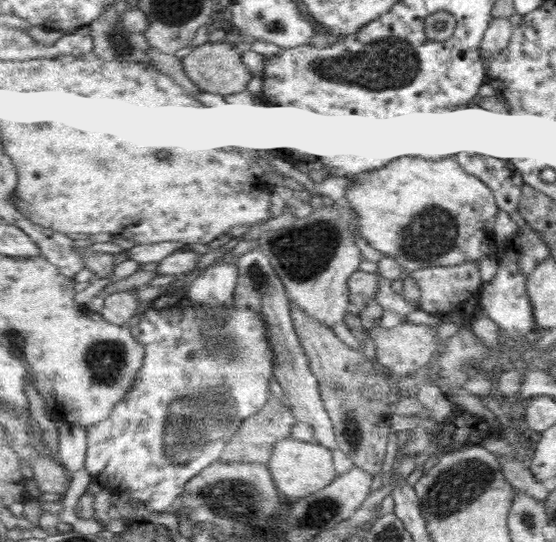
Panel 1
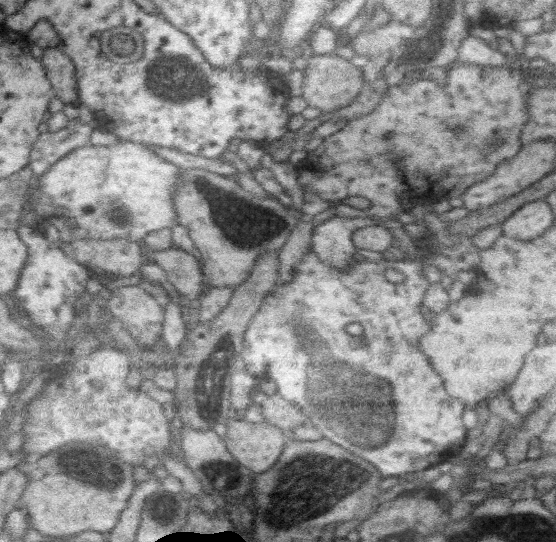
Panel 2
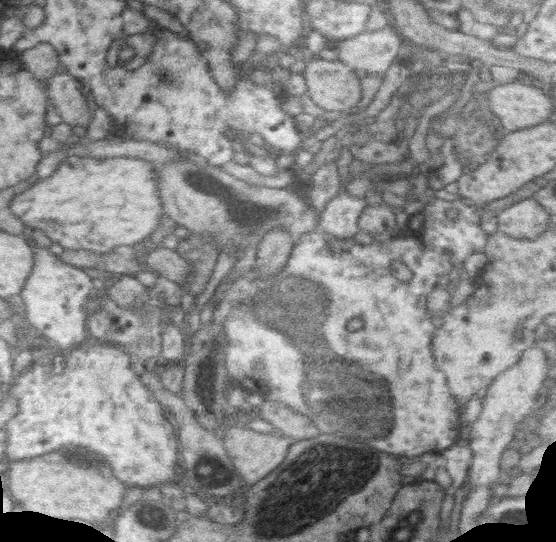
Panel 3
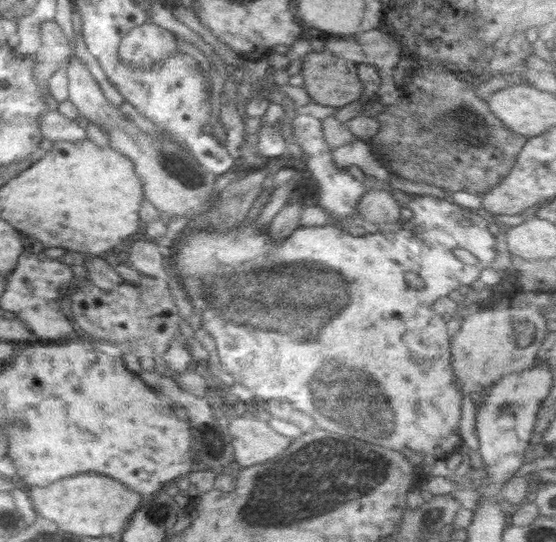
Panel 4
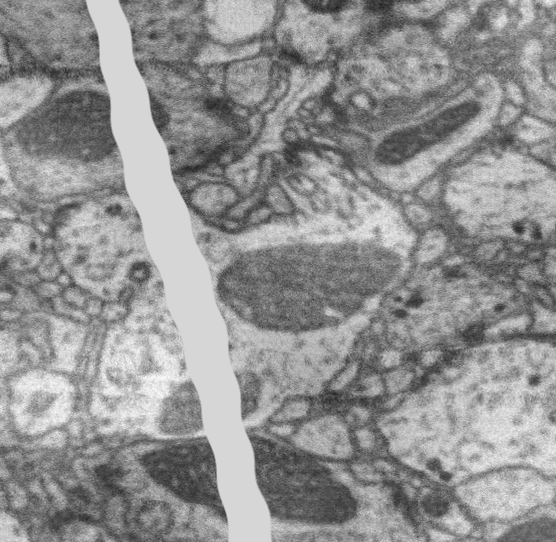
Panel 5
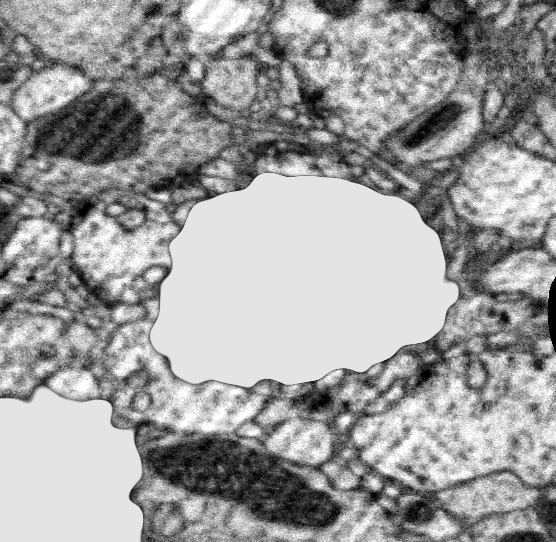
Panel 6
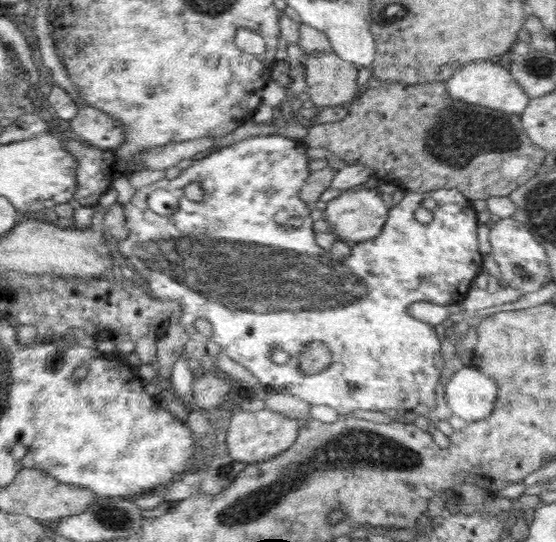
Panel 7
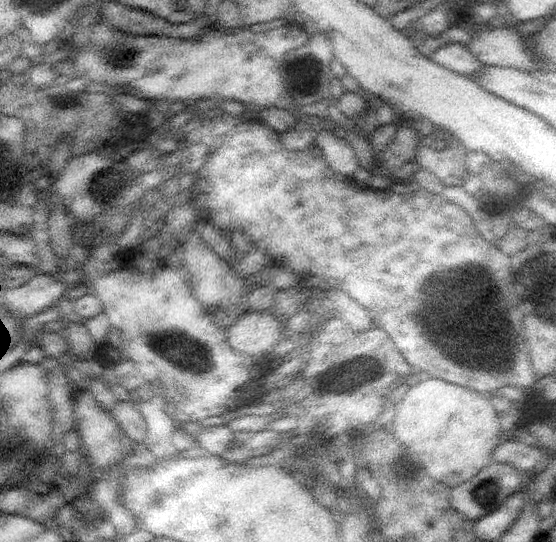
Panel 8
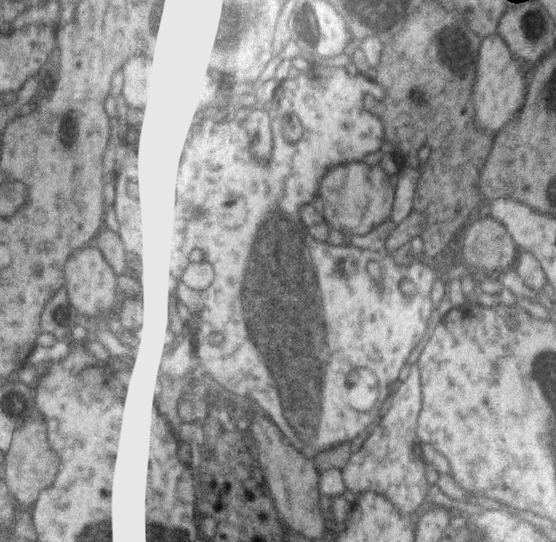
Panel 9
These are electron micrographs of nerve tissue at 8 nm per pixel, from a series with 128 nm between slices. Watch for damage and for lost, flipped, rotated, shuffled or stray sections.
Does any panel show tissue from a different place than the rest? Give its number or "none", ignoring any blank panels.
8

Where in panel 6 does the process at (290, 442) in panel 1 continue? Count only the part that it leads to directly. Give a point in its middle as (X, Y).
(308, 443)

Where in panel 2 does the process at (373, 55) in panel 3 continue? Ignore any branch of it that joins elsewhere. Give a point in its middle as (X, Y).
(395, 34)

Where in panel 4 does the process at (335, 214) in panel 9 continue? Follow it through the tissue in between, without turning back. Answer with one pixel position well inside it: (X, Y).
(378, 205)

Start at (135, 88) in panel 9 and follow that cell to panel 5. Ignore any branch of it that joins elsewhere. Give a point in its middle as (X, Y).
(41, 401)

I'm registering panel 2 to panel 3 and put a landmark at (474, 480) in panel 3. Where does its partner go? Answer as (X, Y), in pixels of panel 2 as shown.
(486, 485)

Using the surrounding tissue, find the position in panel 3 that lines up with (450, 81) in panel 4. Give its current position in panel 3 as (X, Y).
(437, 81)

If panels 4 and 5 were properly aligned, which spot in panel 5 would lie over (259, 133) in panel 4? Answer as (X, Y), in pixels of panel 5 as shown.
(307, 129)

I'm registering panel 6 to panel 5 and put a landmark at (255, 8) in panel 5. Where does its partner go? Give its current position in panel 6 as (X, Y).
(237, 9)

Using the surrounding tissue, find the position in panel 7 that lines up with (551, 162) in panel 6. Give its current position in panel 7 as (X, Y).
(2, 151)

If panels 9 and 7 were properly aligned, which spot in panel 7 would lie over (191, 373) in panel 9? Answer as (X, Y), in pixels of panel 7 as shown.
(173, 351)

